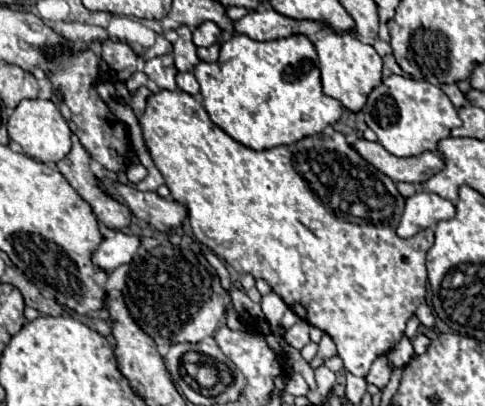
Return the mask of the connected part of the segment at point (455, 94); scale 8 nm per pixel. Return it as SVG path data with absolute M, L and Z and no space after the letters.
M443 84L443 86L441 86L441 90L449 96L449 100L453 102L453 106L455 106L455 108L465 106L465 102L467 102L467 100L465 100L465 94L457 88L457 84Z

